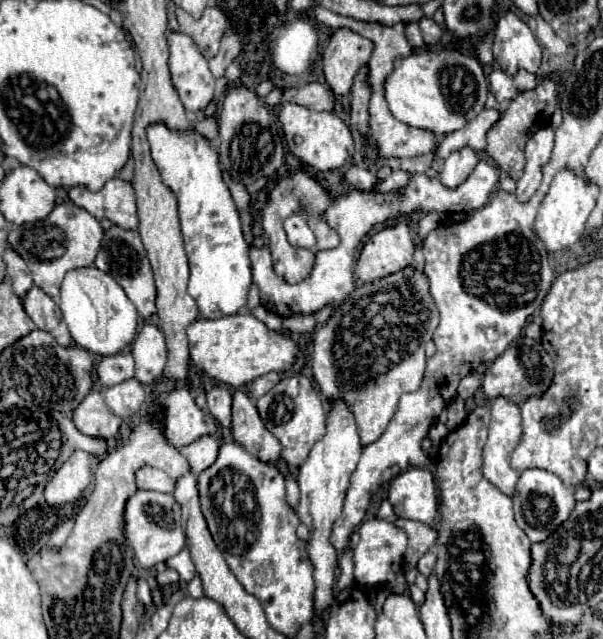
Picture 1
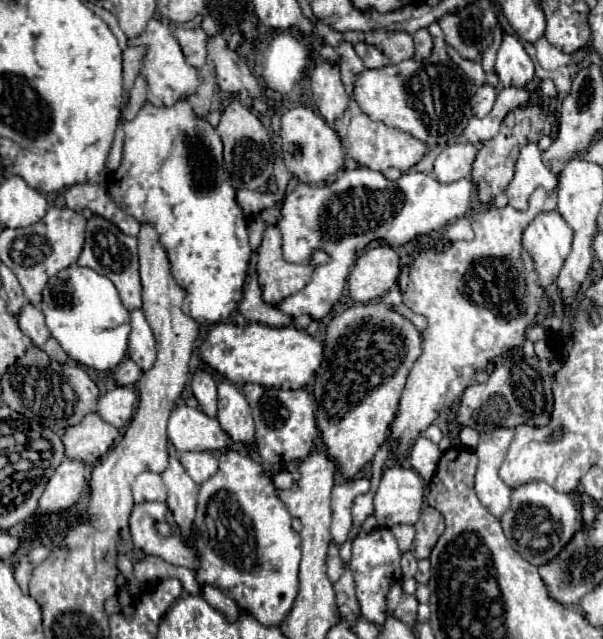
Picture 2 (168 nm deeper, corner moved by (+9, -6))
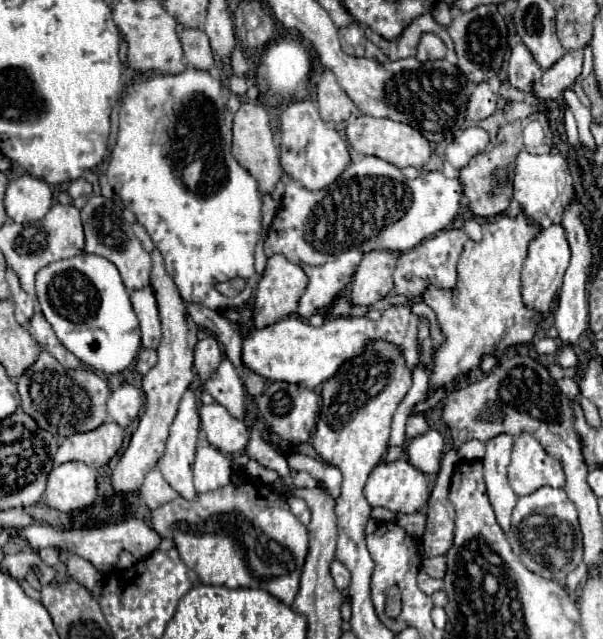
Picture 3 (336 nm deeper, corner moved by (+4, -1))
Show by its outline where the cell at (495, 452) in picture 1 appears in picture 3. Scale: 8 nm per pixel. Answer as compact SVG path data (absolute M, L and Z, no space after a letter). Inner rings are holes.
M503 433L499 437L493 437L491 441L487 441L487 453L481 461L485 469L487 495L503 531L509 531L511 511L517 503L517 495L513 493L507 481L507 465L511 457L511 447L513 447L511 435Z

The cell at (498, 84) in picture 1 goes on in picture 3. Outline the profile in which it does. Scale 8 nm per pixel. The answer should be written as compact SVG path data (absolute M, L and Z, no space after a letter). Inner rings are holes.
M479 83L469 97L467 117L473 121L479 121L493 115L497 109L497 99L499 95L489 87L489 83Z

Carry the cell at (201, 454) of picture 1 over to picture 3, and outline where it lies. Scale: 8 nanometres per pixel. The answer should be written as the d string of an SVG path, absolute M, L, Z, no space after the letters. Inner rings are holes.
M201 443L197 447L193 473L195 473L195 487L199 493L215 491L229 483L231 459L225 453L217 451L215 447Z

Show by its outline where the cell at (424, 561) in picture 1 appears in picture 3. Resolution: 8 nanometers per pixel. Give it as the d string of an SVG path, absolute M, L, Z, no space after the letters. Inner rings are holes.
M431 557L431 559L423 559L421 569L433 577L433 579L443 579L445 575L445 557Z

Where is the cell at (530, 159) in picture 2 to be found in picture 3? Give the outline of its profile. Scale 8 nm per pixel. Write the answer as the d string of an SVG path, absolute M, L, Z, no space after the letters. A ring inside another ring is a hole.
M521 151L517 155L513 197L521 203L521 209L541 227L549 227L551 223L561 221L563 207L569 203L571 195L573 195L573 177L563 155L559 153L557 155L531 155L527 151Z

